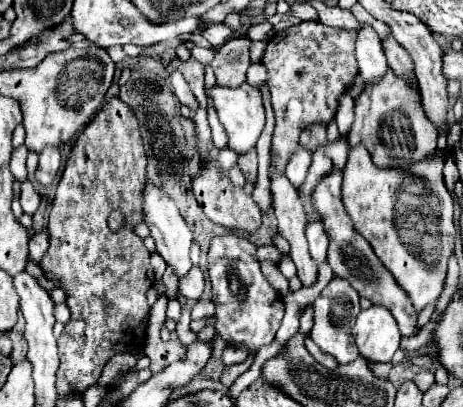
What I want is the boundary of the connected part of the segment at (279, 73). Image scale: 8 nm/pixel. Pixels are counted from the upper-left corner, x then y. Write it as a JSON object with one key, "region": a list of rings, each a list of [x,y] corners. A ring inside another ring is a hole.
{"region":[[[306,21],[274,33],[268,41],[262,63],[268,69],[268,89],[272,93],[272,109],[276,117],[272,135],[272,165],[276,165],[278,171],[284,171],[290,161],[302,129],[312,123],[328,125],[334,119],[340,95],[352,85],[354,75],[358,73],[354,57],[356,35],[356,31]]]}

